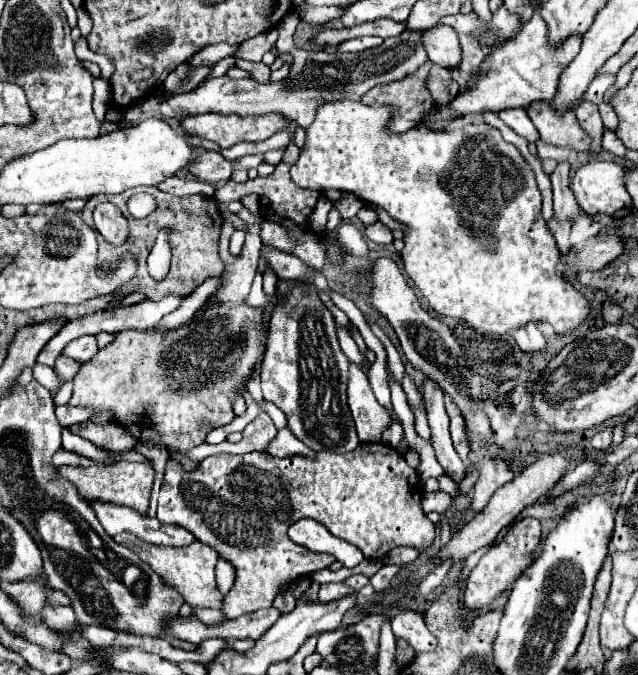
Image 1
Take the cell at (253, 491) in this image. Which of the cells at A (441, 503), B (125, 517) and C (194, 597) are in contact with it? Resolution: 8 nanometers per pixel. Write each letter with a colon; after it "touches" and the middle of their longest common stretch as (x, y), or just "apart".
A: touches (421, 504)
B: touches (177, 524)
C: touches (209, 545)

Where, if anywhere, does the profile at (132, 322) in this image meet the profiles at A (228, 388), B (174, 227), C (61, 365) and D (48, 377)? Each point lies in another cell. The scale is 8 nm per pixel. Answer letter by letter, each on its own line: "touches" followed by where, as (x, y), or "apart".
A: touches (134, 330)
B: touches (164, 297)
C: touches (56, 359)
D: touches (45, 365)

